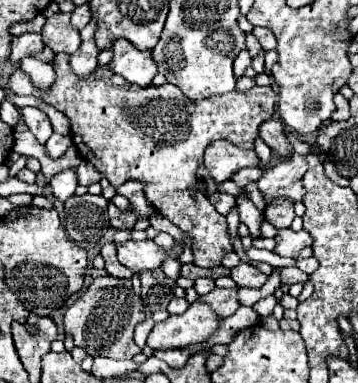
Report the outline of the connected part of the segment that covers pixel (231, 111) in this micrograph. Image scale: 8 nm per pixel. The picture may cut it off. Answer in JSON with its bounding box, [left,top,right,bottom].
[31,53,275,267]

